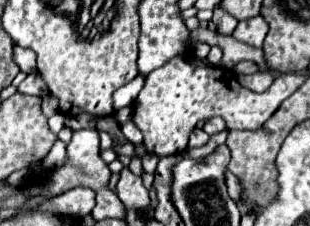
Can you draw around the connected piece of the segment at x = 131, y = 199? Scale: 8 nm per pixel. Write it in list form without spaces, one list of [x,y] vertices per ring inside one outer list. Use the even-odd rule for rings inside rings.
[[[123,168],[119,174],[119,182],[117,182],[117,196],[119,200],[127,206],[127,208],[135,208],[135,210],[145,210],[149,206],[149,192],[141,182],[141,176],[135,176],[129,168]]]

